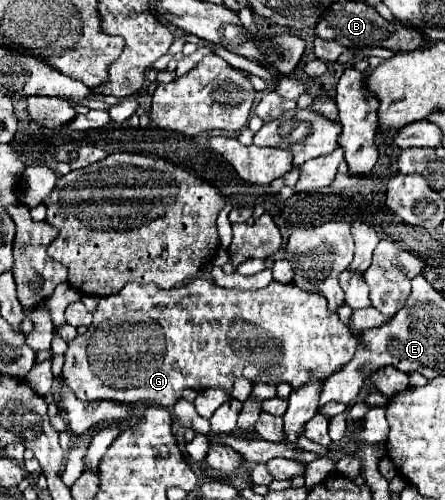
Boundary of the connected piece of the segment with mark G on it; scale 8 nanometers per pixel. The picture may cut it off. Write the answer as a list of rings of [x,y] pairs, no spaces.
[[[192,279],[172,289],[126,283],[116,295],[102,297],[88,331],[68,341],[62,375],[74,395],[84,401],[144,401],[170,409],[184,389],[218,387],[230,395],[234,381],[240,377],[254,383],[288,383],[298,389],[312,379],[330,377],[352,359],[356,347],[354,333],[340,321],[336,311],[328,309],[326,299],[318,293],[302,291],[292,283],[272,281],[266,289],[250,291],[220,287],[206,279]]]

